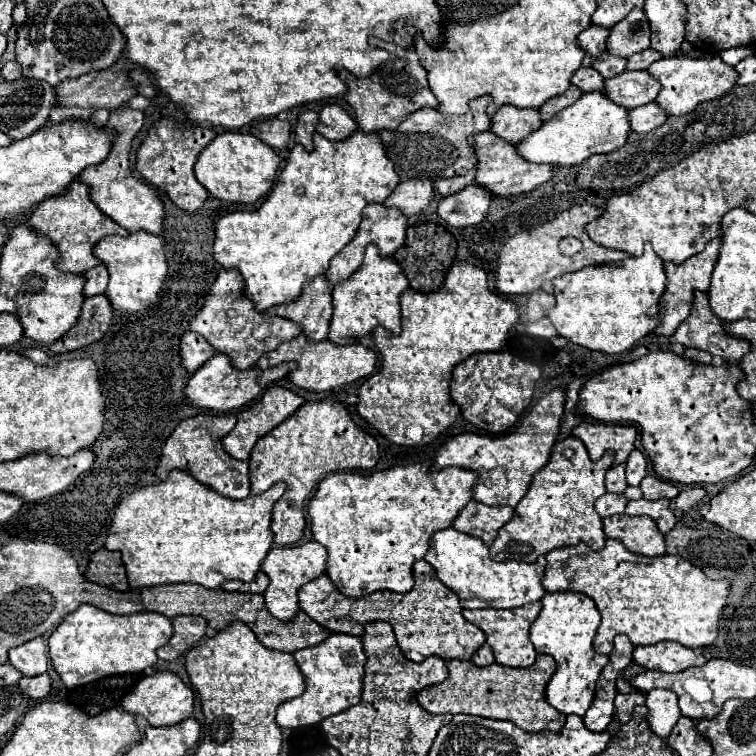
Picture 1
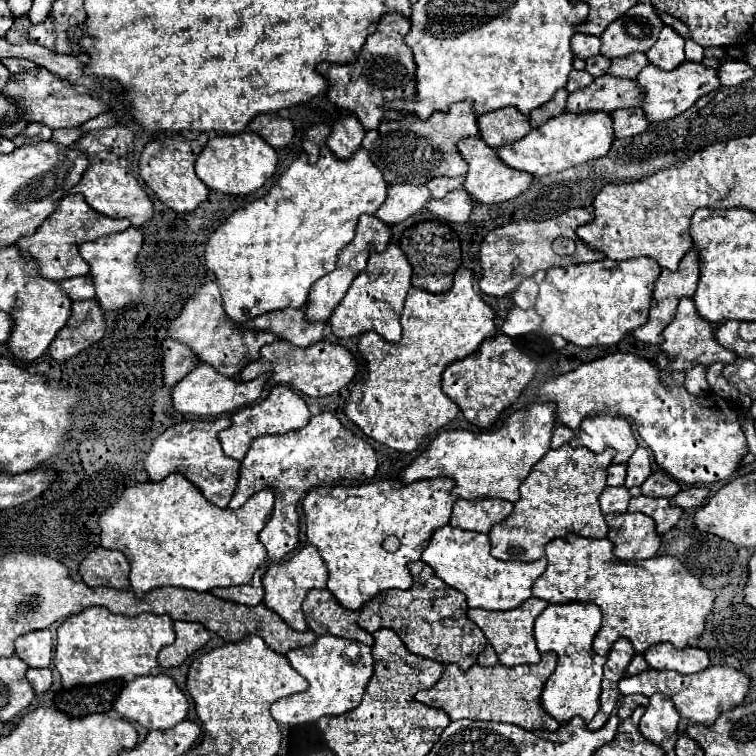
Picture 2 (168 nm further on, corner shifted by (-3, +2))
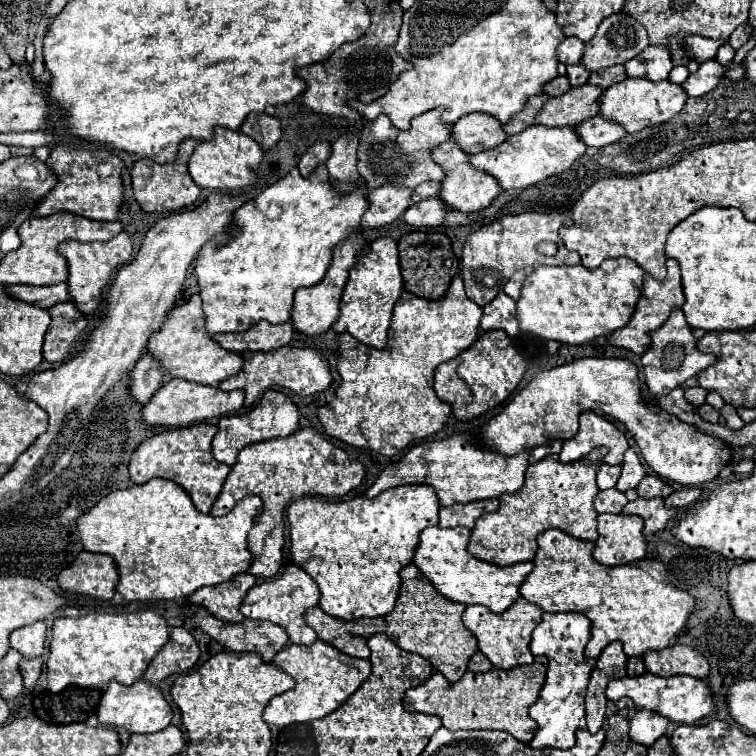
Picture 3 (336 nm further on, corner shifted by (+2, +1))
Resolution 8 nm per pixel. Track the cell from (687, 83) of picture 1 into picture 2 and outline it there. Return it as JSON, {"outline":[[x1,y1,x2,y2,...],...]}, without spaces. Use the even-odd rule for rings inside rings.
{"outline":[[684,62,682,66,678,66,676,70,670,70,670,72,658,70,656,66,648,64,638,74,638,84,644,90,644,104,640,104,640,108,644,108,644,116,648,118,648,122,670,120,670,118,682,114,684,110,688,110,700,96,720,88,716,70,706,68,704,64,694,64,694,62]]}

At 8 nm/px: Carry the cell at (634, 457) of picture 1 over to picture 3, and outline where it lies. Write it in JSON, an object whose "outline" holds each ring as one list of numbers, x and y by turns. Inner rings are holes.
{"outline":[[629,449,625,453,625,459,623,459,623,465,621,467,623,467,623,471,621,471,621,477,617,481,617,489,619,491,635,489,639,485,639,481,647,475,645,473,645,467,643,467,643,463,639,459,639,455,633,449]]}

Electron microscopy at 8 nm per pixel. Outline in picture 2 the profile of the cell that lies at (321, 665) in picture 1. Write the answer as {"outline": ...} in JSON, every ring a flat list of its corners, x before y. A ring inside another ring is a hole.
{"outline":[[318,636,314,644,306,648,290,650,286,658,292,664,292,668,298,674,302,674,310,684,306,692,280,698,270,706,272,718,278,724,288,724,288,726,310,724,322,716,338,716,354,710,360,704,366,684,374,670,370,646,364,646,356,640,336,638,336,636]]}

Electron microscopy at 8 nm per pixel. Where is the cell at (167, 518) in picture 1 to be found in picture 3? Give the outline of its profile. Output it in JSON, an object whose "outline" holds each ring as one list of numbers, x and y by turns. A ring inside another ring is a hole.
{"outline":[[161,477,145,485,113,491,77,519,85,551,59,573,59,585,71,593,101,601,111,599,115,587,125,601,187,599,199,587,225,583,251,567,247,533,261,509,259,495,249,495,223,517,205,515,197,511,181,485]]}

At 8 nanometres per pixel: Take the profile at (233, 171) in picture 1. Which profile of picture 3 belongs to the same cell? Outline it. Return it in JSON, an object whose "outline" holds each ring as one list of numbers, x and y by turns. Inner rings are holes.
{"outline":[[217,127,215,137,211,141,197,143,189,159,189,173,193,181,203,189,243,191,257,183,257,169,261,161,263,161,263,149,249,135,241,131,231,131,227,127]]}

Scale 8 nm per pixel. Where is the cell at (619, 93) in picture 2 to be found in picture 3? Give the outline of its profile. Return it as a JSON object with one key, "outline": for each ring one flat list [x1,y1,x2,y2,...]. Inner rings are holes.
{"outline":[[585,83,579,87,571,87,565,95,551,97,547,107,543,107,539,115,541,125,563,127,563,125,579,125,595,115,599,115,601,95,605,93,603,87]]}

